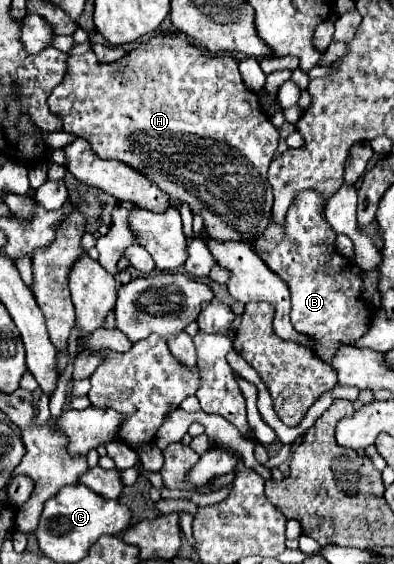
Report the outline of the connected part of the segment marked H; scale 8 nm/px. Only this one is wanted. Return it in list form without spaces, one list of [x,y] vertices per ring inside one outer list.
[[[163,35],[151,37],[147,43],[141,43],[137,49],[129,51],[125,57],[121,57],[119,61],[113,61],[113,63],[101,63],[101,61],[97,61],[93,51],[87,51],[83,55],[73,55],[67,59],[65,77],[49,95],[49,109],[53,115],[57,115],[61,119],[63,131],[67,131],[75,137],[87,139],[95,155],[99,155],[101,159],[117,159],[117,161],[129,165],[137,173],[145,175],[151,183],[155,183],[163,193],[167,193],[173,203],[177,203],[177,205],[187,203],[191,213],[203,217],[203,229],[215,241],[245,241],[251,245],[267,229],[269,217],[271,217],[271,207],[273,207],[273,189],[267,181],[267,169],[269,169],[273,155],[277,151],[279,131],[271,125],[265,109],[261,107],[259,95],[249,91],[243,85],[243,79],[239,75],[239,59],[237,57],[205,55],[201,49],[197,49],[195,45],[191,45],[179,37],[163,37]]]

